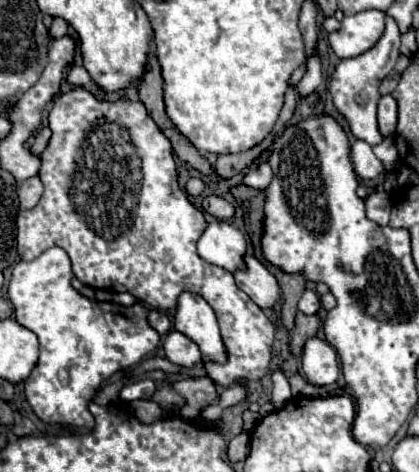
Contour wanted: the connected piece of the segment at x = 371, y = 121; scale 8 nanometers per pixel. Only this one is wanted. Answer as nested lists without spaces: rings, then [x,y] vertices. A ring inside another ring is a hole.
[[[386,16],[386,32],[384,36],[378,40],[378,44],[356,56],[356,58],[346,58],[342,60],[334,74],[332,74],[332,82],[330,82],[330,94],[332,94],[332,102],[338,108],[338,112],[346,118],[346,122],[350,124],[350,130],[356,138],[368,142],[368,144],[380,144],[382,142],[382,134],[378,130],[378,122],[376,122],[376,106],[380,100],[378,94],[378,86],[380,82],[390,74],[390,70],[394,68],[398,56],[400,56],[400,32],[398,26],[394,26],[394,20],[390,16]]]

